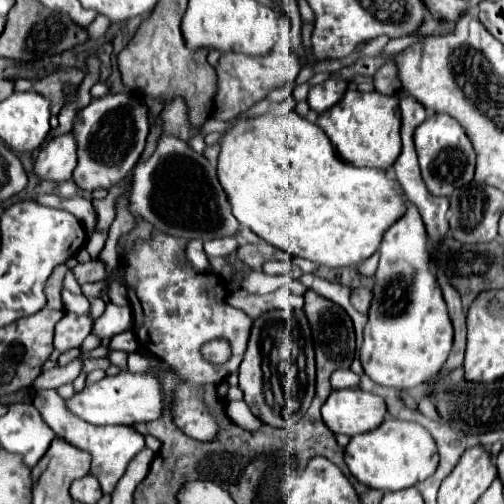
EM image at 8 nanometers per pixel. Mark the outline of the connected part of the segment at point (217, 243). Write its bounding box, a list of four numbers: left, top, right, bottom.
[204,240,236,256]

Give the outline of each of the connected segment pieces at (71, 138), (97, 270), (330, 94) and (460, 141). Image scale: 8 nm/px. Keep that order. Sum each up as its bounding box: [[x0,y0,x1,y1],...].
[[34,132,78,182],[72,258,108,284],[308,78,346,114],[414,114,474,196]]

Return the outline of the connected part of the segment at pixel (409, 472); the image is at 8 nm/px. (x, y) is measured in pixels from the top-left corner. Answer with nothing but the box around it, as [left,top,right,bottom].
[346,420,438,490]

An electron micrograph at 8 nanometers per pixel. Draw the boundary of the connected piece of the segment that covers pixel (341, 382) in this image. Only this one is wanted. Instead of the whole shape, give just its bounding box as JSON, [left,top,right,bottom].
[332,370,360,390]

